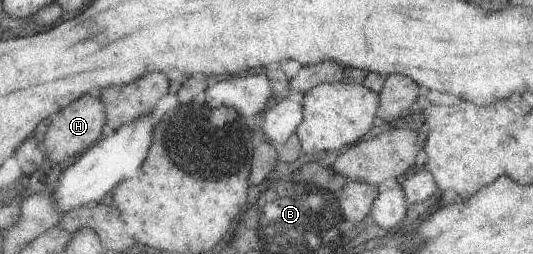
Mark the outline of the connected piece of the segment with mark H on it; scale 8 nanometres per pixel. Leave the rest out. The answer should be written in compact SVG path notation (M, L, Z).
M84 94L70 102L66 108L58 110L52 118L50 124L44 132L42 140L43 159L48 159L54 164L62 164L72 158L78 157L84 150L92 147L105 133L105 111L98 96Z

